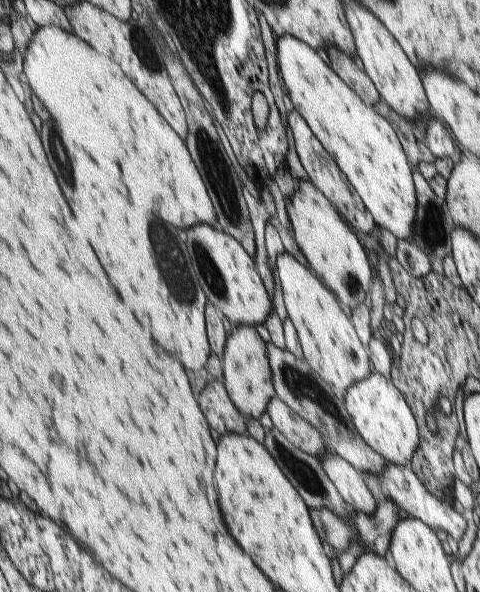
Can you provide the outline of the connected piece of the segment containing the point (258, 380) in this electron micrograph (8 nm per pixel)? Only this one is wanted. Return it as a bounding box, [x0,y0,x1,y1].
[221,326,274,418]

